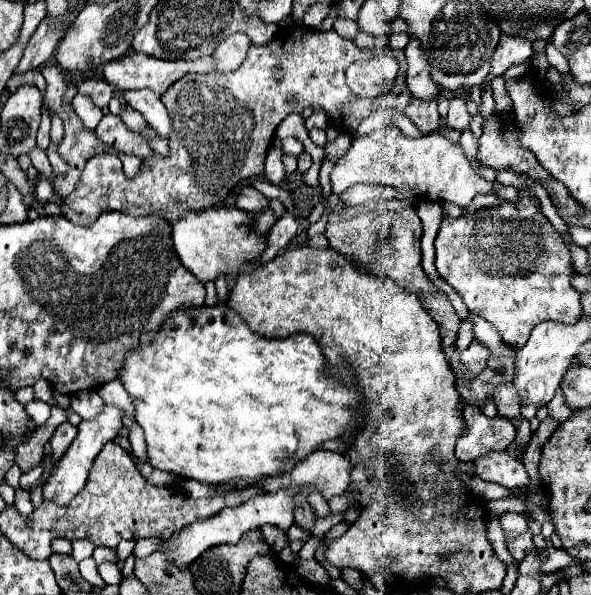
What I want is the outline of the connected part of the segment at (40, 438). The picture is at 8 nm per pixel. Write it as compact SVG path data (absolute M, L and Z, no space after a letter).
M53 407L51 409L51 417L31 433L31 437L19 445L17 449L17 465L21 469L21 473L27 473L31 471L33 467L37 467L41 461L43 461L43 445L51 439L55 427L59 423L65 421L65 411L59 409L59 407Z

